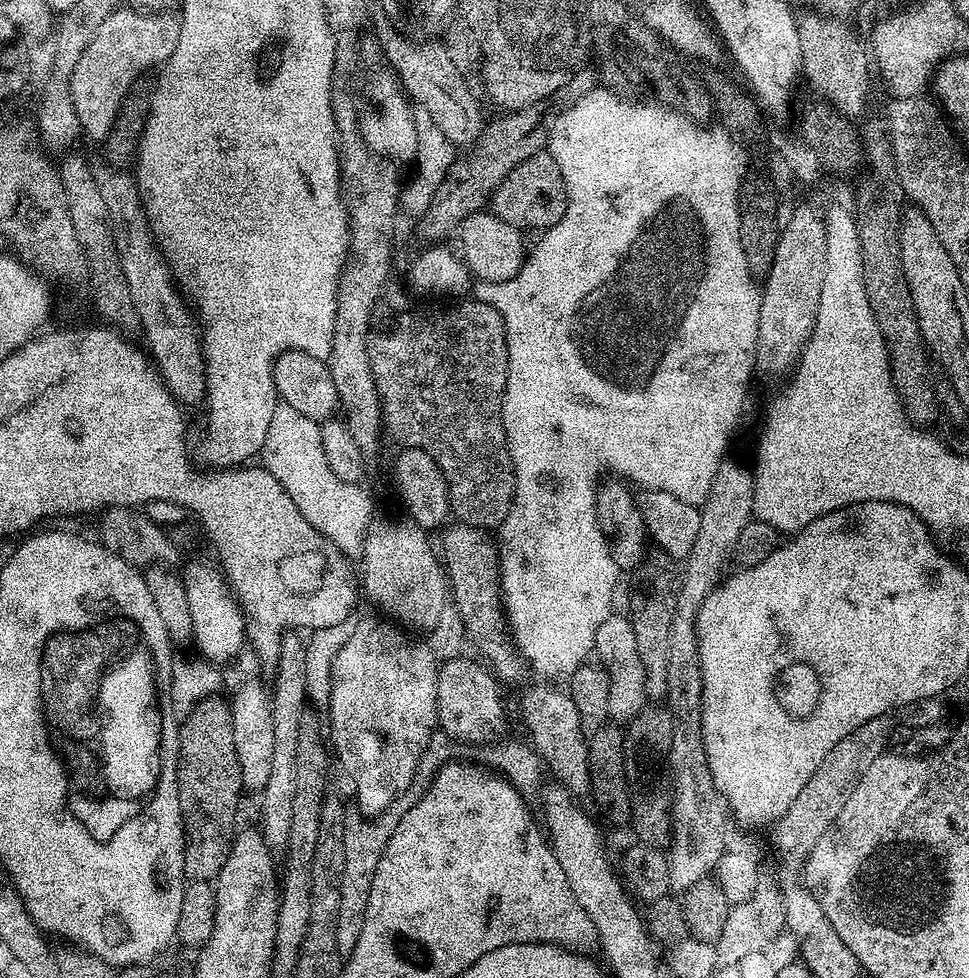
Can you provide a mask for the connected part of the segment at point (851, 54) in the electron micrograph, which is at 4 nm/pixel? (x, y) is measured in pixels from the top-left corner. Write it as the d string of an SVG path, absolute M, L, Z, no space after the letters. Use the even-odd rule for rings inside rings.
M808 10L805 11L805 16L802 15L797 19L796 22L796 29L798 30L798 46L802 48L802 66L804 67L802 76L803 79L806 81L808 79L808 84L810 87L813 88L814 91L817 92L819 99L821 101L827 102L833 108L840 112L841 115L847 118L855 118L854 116L860 116L864 112L864 107L868 104L868 64L870 68L870 56L869 53L866 51L865 45L864 48L860 45L859 40L861 40L855 33L849 31L847 27L840 20L835 20L831 17L831 15L818 12L815 10Z

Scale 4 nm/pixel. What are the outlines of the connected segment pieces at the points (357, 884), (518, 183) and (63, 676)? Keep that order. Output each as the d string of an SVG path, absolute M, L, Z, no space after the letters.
M405 794L396 797L384 812L377 812L371 818L365 818L356 810L349 811L344 817L344 865L336 915L336 941L341 957L346 958L352 953L358 942L358 934L362 934L362 922L366 918L366 902L370 902L370 886L374 886L374 874L378 870L382 850L386 850L390 834L394 834L398 822L406 814L406 810L410 810L413 802L413 797Z
M547 151L526 158L499 184L490 197L490 211L500 220L515 224L521 230L537 228L543 230L554 226L566 214L568 195L562 178L562 170L558 170L558 162Z
M128 612L86 614L86 618L76 624L60 624L60 628L52 628L52 632L48 632L48 636L44 636L44 640L40 640L40 645L44 649L36 668L36 684L38 685L36 687L36 712L40 712L40 732L44 732L44 744L48 744L48 752L52 752L52 760L57 760L56 768L60 768L60 776L64 776L64 812L68 812L68 816L72 816L72 820L76 820L76 828L80 828L80 832L84 832L84 836L88 836L88 840L92 840L92 844L100 844L100 848L109 848L114 842L118 842L118 837L123 834L124 828L128 828L128 824L132 824L132 820L140 820L140 816L144 816L144 812L148 812L148 808L152 808L152 800L156 800L156 792L160 792L160 784L164 781L166 762L164 732L173 723L174 713L172 710L164 709L165 700L163 694L160 693L160 664L156 661L156 652L152 652L152 644L148 644L148 636L144 636L144 628L140 628L139 622L134 617L128 616Z

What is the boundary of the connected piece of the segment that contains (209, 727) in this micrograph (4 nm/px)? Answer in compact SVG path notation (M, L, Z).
M217 694L198 702L178 724L180 733L180 756L176 760L178 802L184 823L184 875L189 881L215 881L216 875L230 858L232 841L238 831L236 811L240 808L240 792L245 791L242 770L238 766L238 750L234 750L234 722L232 705L223 695Z

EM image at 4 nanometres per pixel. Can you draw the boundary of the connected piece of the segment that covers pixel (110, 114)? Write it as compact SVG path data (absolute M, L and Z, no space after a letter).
M127 6L117 7L98 26L94 38L76 59L68 80L74 110L80 119L83 135L102 142L110 134L122 98L132 84L145 75L147 68L163 65L174 54L180 37L180 17L175 11L133 12Z

